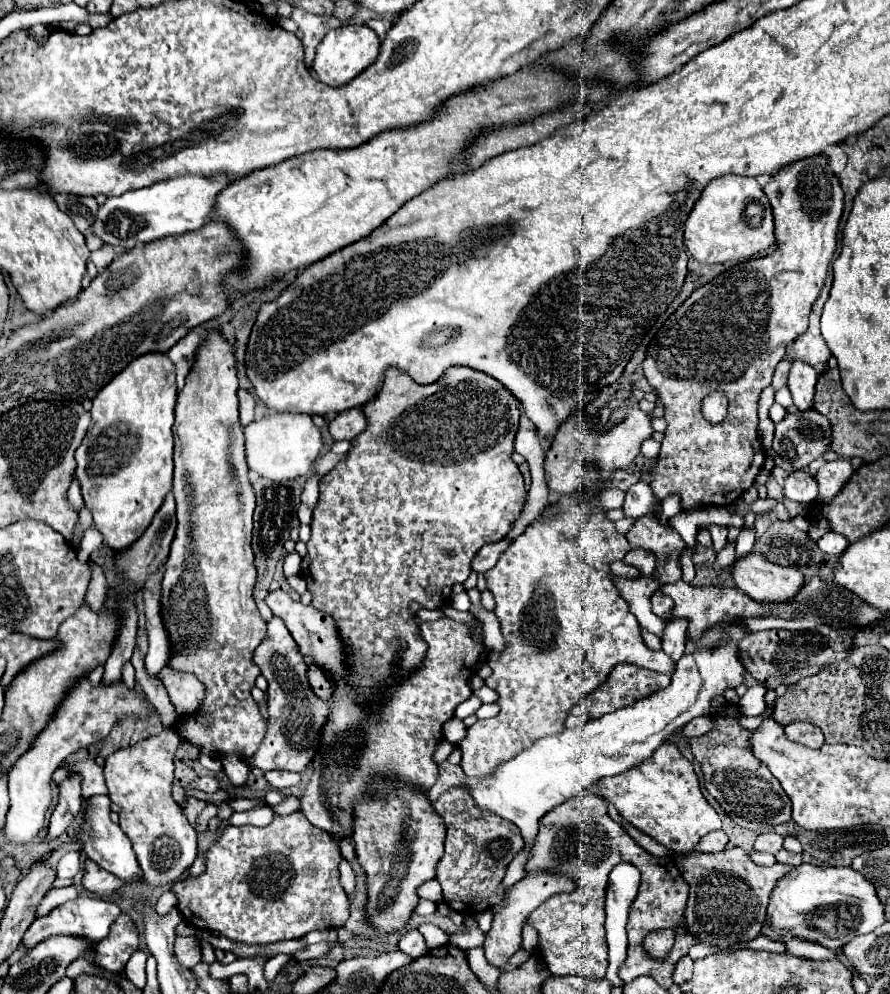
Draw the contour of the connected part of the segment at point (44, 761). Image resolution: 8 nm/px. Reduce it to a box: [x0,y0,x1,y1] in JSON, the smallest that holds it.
[4,680,150,863]

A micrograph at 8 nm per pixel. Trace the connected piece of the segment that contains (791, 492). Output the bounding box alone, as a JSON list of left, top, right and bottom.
[783,470,818,504]

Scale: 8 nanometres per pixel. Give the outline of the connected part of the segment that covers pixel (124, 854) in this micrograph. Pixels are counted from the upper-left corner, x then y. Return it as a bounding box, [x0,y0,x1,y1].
[78,794,142,888]

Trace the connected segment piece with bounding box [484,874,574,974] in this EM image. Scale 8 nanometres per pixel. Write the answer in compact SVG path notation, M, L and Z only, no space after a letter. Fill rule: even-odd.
M530 874L530 876L522 878L520 882L516 882L510 888L510 894L506 898L506 906L502 908L500 914L494 916L492 930L486 934L486 942L484 942L486 960L504 974L506 972L504 966L510 966L510 958L516 954L516 950L520 950L522 926L524 926L526 916L532 910L536 910L550 894L558 894L558 892L564 892L564 890L570 890L570 888L574 888L574 884L570 880L566 880L564 876L558 876L558 874Z

